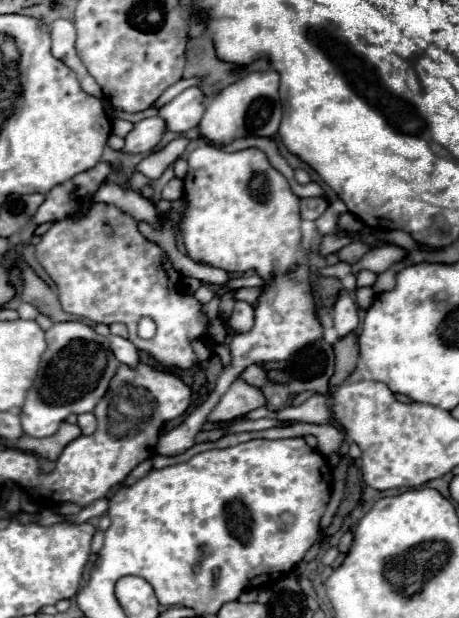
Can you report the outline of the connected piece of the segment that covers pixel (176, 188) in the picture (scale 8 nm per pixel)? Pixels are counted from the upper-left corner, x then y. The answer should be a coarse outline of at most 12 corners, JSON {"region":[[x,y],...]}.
{"region":[[168,181],[162,199],[176,201],[182,197],[182,181]]}

